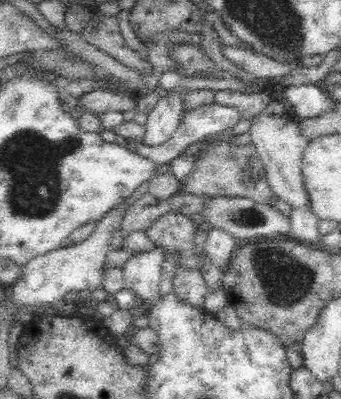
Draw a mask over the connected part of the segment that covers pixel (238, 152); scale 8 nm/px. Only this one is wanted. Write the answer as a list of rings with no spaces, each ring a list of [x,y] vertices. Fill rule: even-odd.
[[[223,141],[202,151],[194,162],[194,170],[180,181],[181,191],[203,195],[207,198],[244,197],[252,199],[255,203],[274,207],[273,199],[277,199],[277,195],[273,193],[267,182],[263,162],[253,143],[234,145]]]

